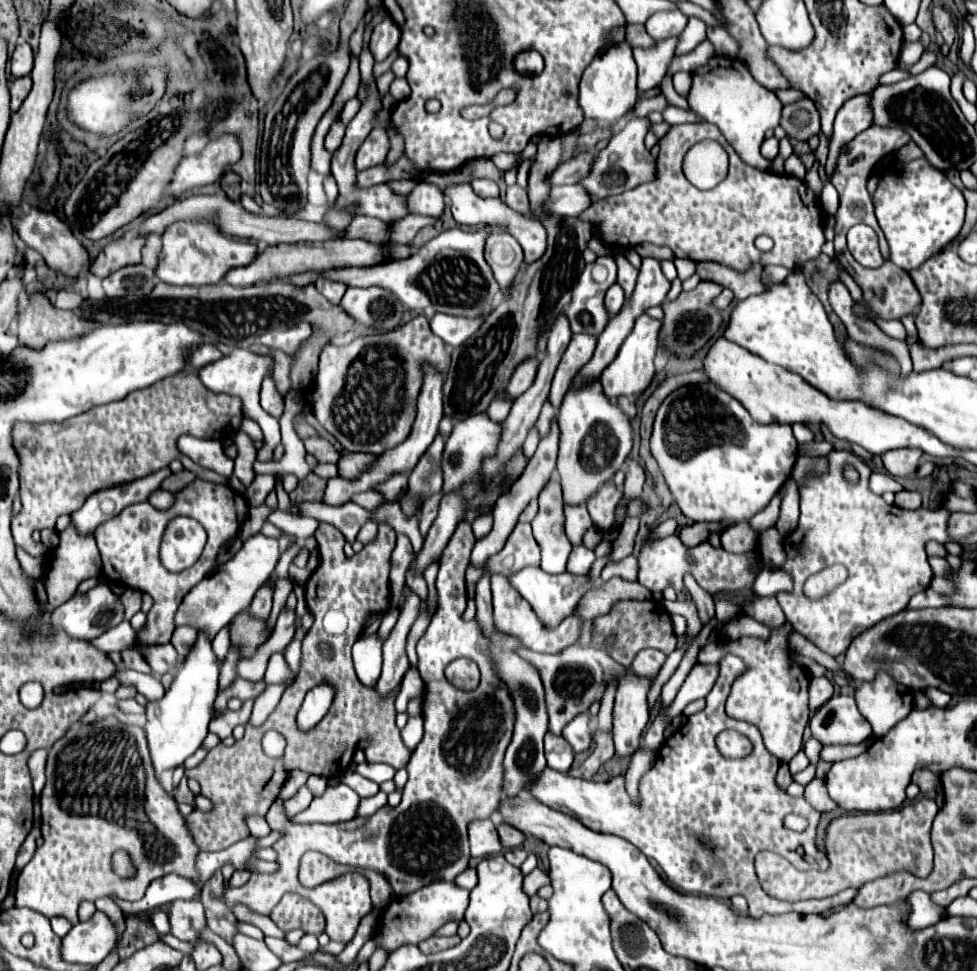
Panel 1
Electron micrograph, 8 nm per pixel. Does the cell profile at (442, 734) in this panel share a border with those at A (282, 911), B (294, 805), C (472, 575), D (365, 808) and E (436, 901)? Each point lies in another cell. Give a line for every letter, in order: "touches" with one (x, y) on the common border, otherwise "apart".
A: touches (300, 895)
B: touches (285, 809)
C: touches (465, 581)
D: touches (376, 811)
E: touches (422, 887)

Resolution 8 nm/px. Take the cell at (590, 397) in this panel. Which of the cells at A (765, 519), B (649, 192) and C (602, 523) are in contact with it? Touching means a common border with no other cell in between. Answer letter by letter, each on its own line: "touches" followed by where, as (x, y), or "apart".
A: apart
B: apart
C: touches (597, 489)

